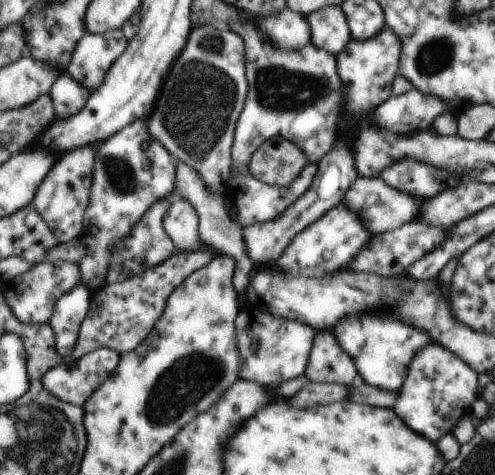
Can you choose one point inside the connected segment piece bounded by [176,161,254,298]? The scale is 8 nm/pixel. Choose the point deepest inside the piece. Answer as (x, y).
(216, 228)

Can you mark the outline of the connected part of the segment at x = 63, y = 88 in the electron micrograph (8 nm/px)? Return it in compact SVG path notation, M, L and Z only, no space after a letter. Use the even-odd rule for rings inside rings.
M62 74L60 80L56 80L56 88L52 88L49 95L53 101L56 100L56 116L66 120L84 108L90 92L68 74Z

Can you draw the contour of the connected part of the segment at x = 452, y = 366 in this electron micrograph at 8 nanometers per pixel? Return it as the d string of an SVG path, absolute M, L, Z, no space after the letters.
M428 344L421 350L409 362L408 376L399 390L394 410L418 434L440 440L446 432L452 432L460 418L470 413L471 404L476 400L478 374L468 363L438 344Z

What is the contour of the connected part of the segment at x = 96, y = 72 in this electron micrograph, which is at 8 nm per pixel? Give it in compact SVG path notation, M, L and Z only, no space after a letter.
M120 30L104 34L88 33L79 40L68 72L76 76L80 84L88 84L88 88L96 90L102 86L114 60L126 50L126 44L128 40Z

